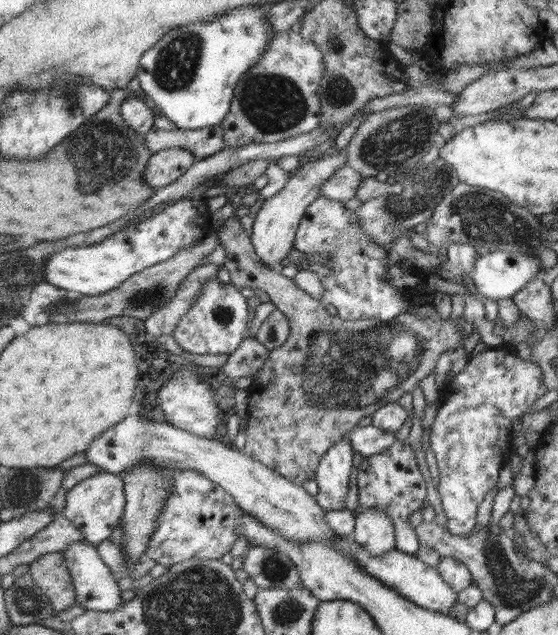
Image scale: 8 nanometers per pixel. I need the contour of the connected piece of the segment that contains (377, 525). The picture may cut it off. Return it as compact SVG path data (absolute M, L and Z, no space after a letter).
M375 507L365 508L354 516L354 528L351 539L361 546L369 557L381 557L394 549L394 527L391 520Z

